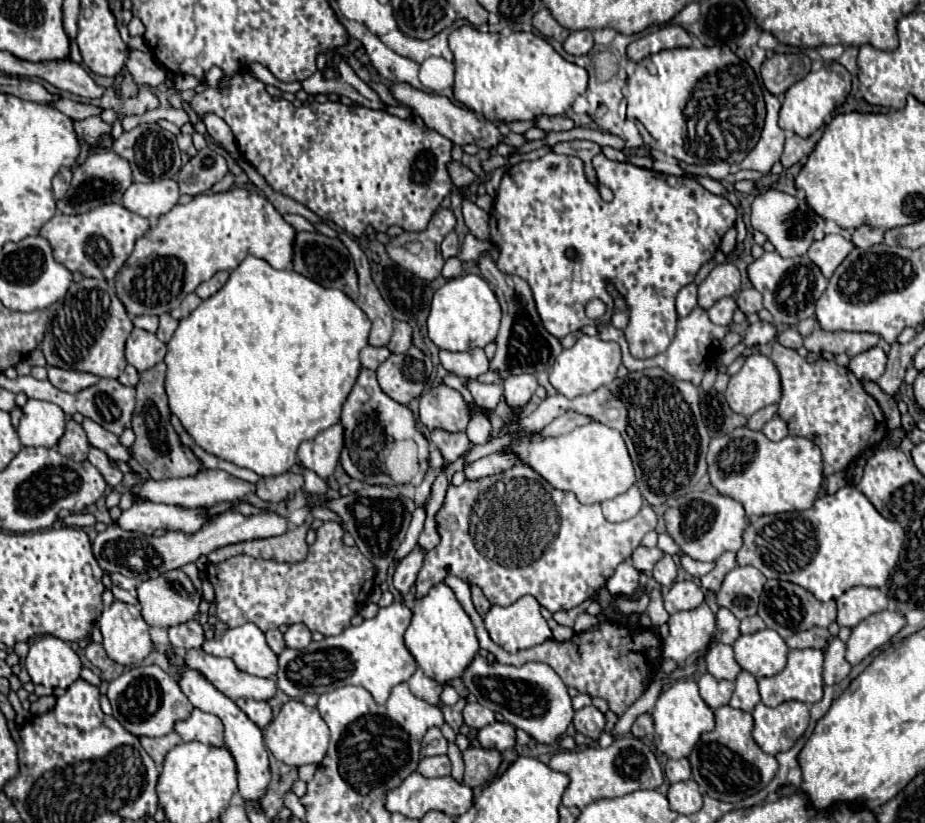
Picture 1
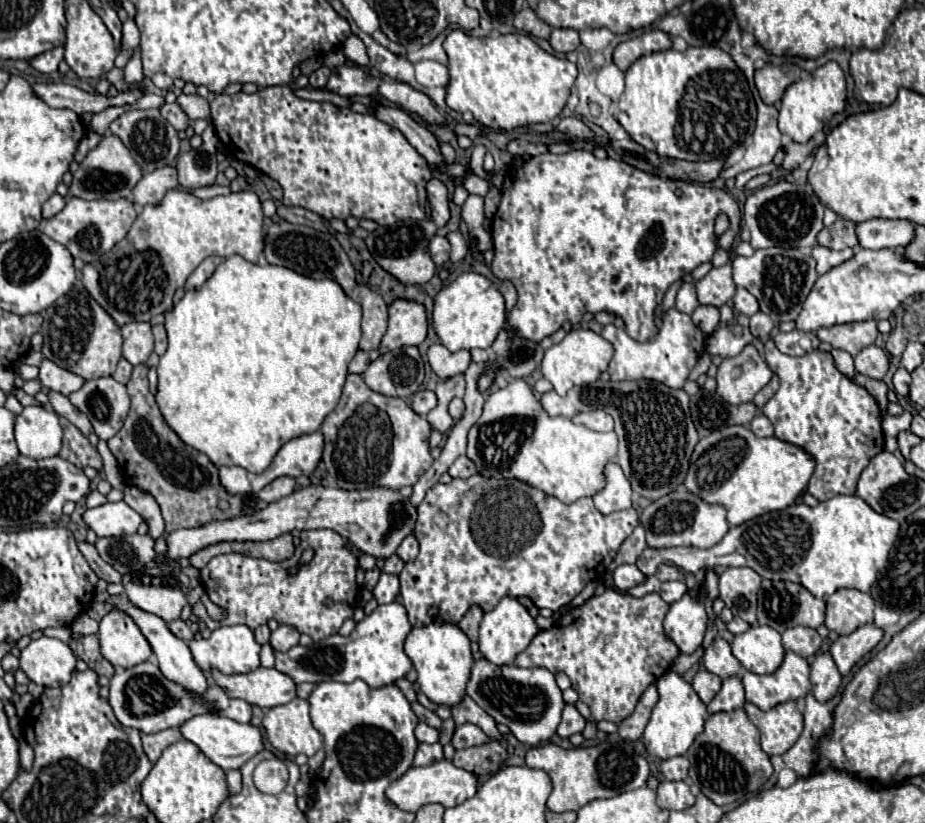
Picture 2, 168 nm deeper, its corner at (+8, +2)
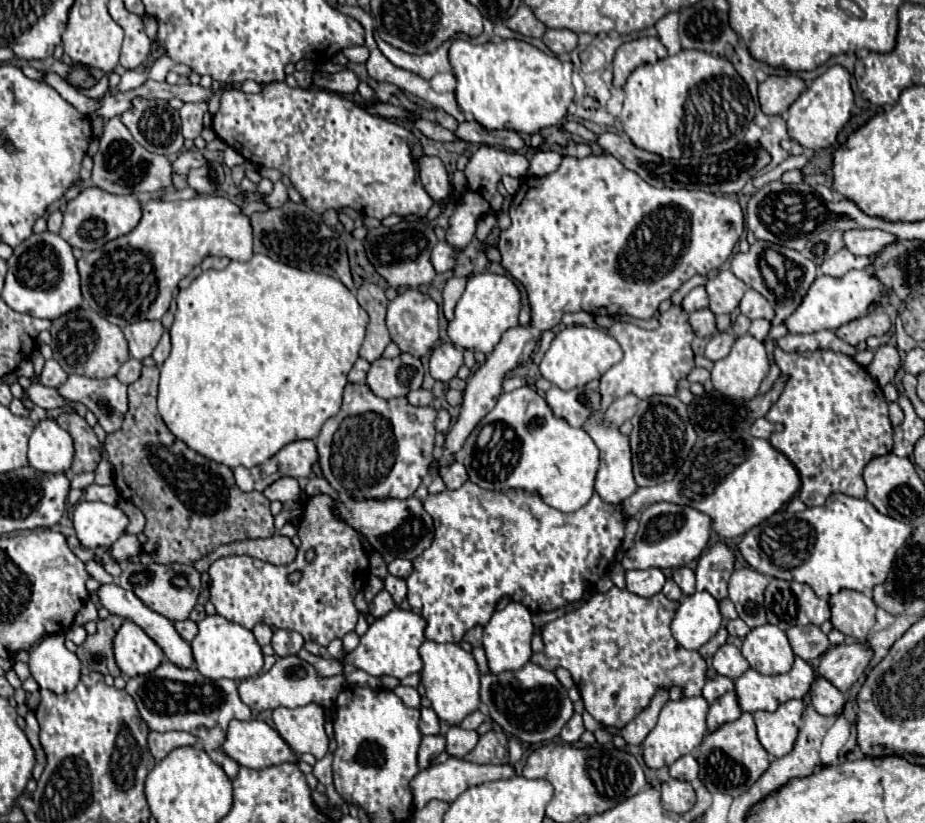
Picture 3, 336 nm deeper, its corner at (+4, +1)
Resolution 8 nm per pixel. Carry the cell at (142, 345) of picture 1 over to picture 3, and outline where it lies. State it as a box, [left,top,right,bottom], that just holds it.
[123,321,163,359]

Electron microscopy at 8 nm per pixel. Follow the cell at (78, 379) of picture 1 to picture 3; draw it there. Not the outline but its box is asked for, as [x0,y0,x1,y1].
[39,359,67,387]

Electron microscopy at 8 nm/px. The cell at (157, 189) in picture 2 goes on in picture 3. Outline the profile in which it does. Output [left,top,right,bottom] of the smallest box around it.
[173,151,207,173]

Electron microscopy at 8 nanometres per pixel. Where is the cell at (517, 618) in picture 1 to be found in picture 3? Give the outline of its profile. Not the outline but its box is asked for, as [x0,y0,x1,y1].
[483,603,533,675]

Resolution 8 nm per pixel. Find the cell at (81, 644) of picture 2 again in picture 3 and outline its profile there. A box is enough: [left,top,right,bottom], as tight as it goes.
[77,615,125,677]

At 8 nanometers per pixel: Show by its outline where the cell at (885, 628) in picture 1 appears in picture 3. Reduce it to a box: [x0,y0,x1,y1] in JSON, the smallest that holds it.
[819,645,871,693]

